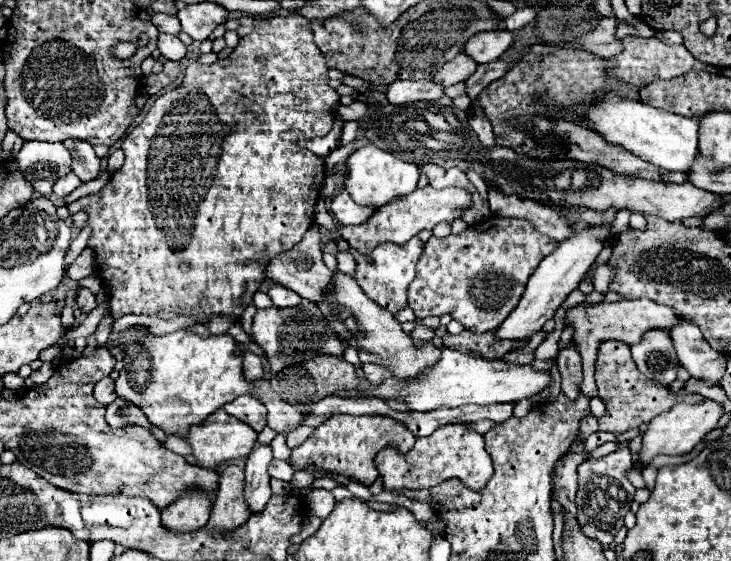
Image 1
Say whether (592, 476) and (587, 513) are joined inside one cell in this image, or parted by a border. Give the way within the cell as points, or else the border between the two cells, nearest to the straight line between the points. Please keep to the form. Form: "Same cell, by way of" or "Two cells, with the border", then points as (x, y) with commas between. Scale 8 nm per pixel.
Same cell, by way of (584, 495)

